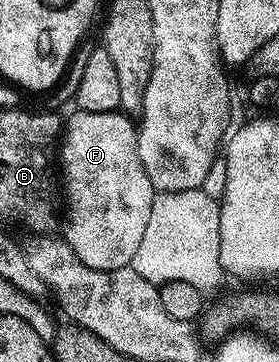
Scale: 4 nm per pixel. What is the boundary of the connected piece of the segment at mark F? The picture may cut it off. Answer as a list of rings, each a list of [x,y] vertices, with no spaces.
[[[78,111],[75,114],[71,121],[65,122],[64,136],[60,141],[60,177],[66,180],[67,201],[64,205],[70,208],[70,226],[66,229],[64,241],[72,247],[80,263],[88,263],[88,267],[100,271],[124,269],[133,262],[136,250],[144,240],[156,192],[148,179],[148,171],[144,171],[144,163],[140,163],[138,130],[135,122],[130,122],[126,118],[129,116],[122,111]]]

